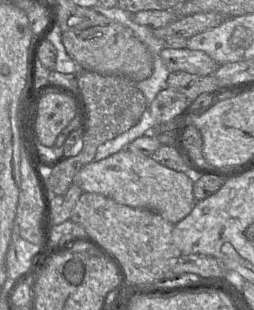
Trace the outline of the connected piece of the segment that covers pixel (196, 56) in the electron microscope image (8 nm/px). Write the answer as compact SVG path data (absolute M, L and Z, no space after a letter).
M188 48L161 51L160 57L170 73L183 71L194 75L213 75L219 65L205 52Z

